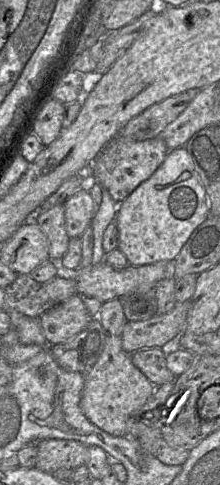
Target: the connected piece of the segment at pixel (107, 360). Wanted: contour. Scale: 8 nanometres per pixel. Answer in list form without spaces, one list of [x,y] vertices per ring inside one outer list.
[[[118,299],[102,304],[98,320],[105,333],[105,347],[92,369],[84,375],[80,408],[95,426],[115,437],[127,436],[129,418],[149,400],[155,392],[147,377],[132,363],[131,356],[122,348],[122,332],[128,322]]]

